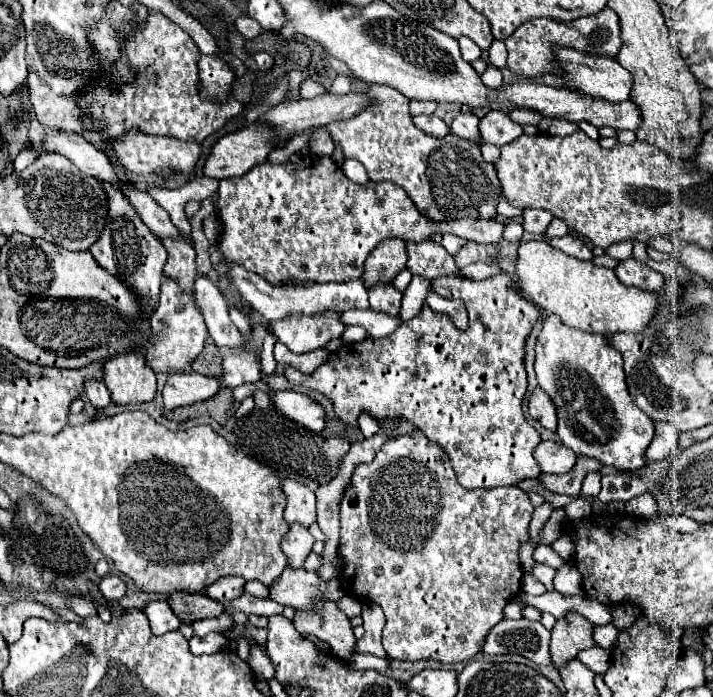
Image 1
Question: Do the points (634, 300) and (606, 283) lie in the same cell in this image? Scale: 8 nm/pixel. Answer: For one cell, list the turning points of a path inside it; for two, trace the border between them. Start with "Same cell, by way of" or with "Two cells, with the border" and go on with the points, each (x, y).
Same cell, by way of (617, 294)

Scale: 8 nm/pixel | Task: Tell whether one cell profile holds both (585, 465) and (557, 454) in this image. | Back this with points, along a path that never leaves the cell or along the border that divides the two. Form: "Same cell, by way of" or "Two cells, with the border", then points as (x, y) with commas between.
Two cells, with the border (542, 473), (565, 475), (566, 473), (572, 471), (572, 469), (576, 466), (579, 456)

